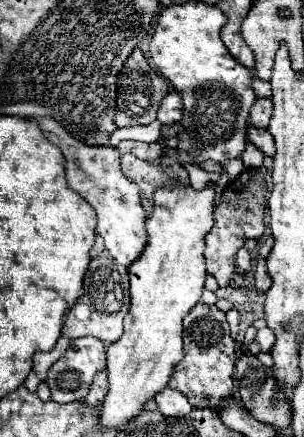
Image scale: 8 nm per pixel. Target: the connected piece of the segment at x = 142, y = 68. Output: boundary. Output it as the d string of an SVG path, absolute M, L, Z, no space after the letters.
M135 47L127 63L123 65L123 71L119 73L119 93L117 93L117 125L119 127L129 127L129 125L145 125L151 123L157 117L157 109L161 105L161 99L169 93L169 83L167 79L155 71L147 59L143 57L141 49Z

